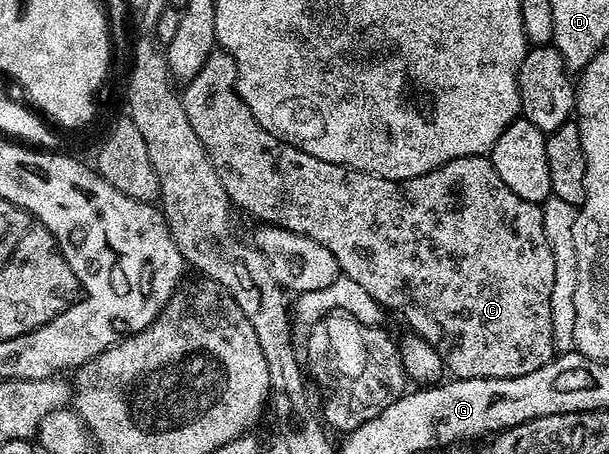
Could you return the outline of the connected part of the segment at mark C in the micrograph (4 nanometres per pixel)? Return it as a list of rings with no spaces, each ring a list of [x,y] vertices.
[[[221,51],[211,53],[210,58],[204,63],[204,67],[200,67],[200,71],[196,71],[193,79],[185,82],[184,88],[181,90],[180,96],[182,99],[182,106],[184,107],[184,115],[188,115],[188,123],[192,123],[192,131],[196,131],[196,139],[200,139],[200,143],[204,143],[204,151],[208,155],[208,159],[212,163],[212,167],[216,167],[216,175],[220,175],[220,183],[224,183],[224,191],[230,196],[231,202],[235,206],[238,205],[246,213],[251,213],[255,217],[255,222],[265,223],[267,225],[278,225],[281,229],[287,229],[293,233],[302,233],[308,239],[316,239],[316,243],[320,243],[324,247],[328,247],[328,251],[332,251],[332,255],[336,255],[336,263],[339,270],[348,279],[356,279],[356,283],[360,283],[360,287],[364,287],[364,291],[368,291],[368,295],[372,295],[372,299],[376,299],[382,304],[383,309],[389,311],[391,314],[399,313],[408,324],[411,325],[413,332],[417,336],[422,337],[433,347],[442,360],[443,366],[447,370],[454,372],[451,373],[455,378],[463,377],[464,379],[512,379],[520,375],[528,375],[528,371],[540,371],[540,367],[544,367],[544,363],[554,360],[556,350],[554,348],[554,332],[552,331],[552,283],[556,279],[556,259],[552,255],[552,247],[548,243],[548,235],[544,231],[544,219],[542,218],[541,204],[533,201],[525,201],[520,199],[520,195],[516,195],[516,191],[508,191],[508,187],[504,184],[504,179],[500,179],[500,175],[496,175],[496,167],[492,167],[489,156],[483,155],[480,157],[461,157],[460,159],[452,159],[448,163],[444,163],[440,167],[436,167],[432,171],[428,171],[419,177],[413,177],[407,181],[389,181],[383,177],[377,177],[371,173],[365,173],[359,169],[349,169],[347,165],[337,165],[336,163],[328,163],[324,159],[316,159],[312,155],[308,155],[304,151],[300,151],[296,147],[292,147],[288,143],[284,143],[280,139],[276,139],[276,135],[272,135],[268,131],[264,131],[264,127],[260,127],[260,123],[256,123],[256,119],[252,115],[252,111],[248,107],[248,103],[244,103],[244,99],[240,99],[237,89],[234,84],[236,83],[236,63],[228,54]]]

